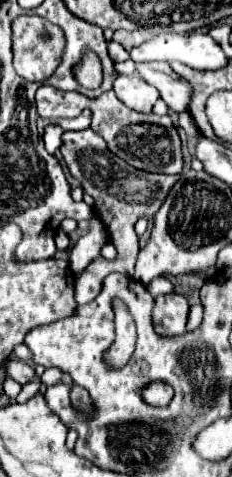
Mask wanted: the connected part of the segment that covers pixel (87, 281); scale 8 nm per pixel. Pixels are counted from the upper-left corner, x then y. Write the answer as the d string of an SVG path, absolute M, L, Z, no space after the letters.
M91 128L81 130L81 132L63 132L61 140L63 140L63 144L61 144L59 152L61 152L71 176L79 182L79 186L89 196L93 196L93 200L95 200L93 212L97 218L101 218L101 222L109 234L109 240L113 242L113 246L117 250L117 256L113 260L95 258L81 274L75 276L75 300L77 300L77 304L87 304L99 296L103 280L109 274L117 272L117 274L133 278L135 262L137 262L137 254L139 254L137 234L135 234L133 226L141 216L151 216L159 210L159 206L163 204L163 198L167 196L167 190L171 190L171 186L177 182L179 176L149 174L149 172L129 166L121 158L113 156L109 152L105 140L99 134L95 134Z

